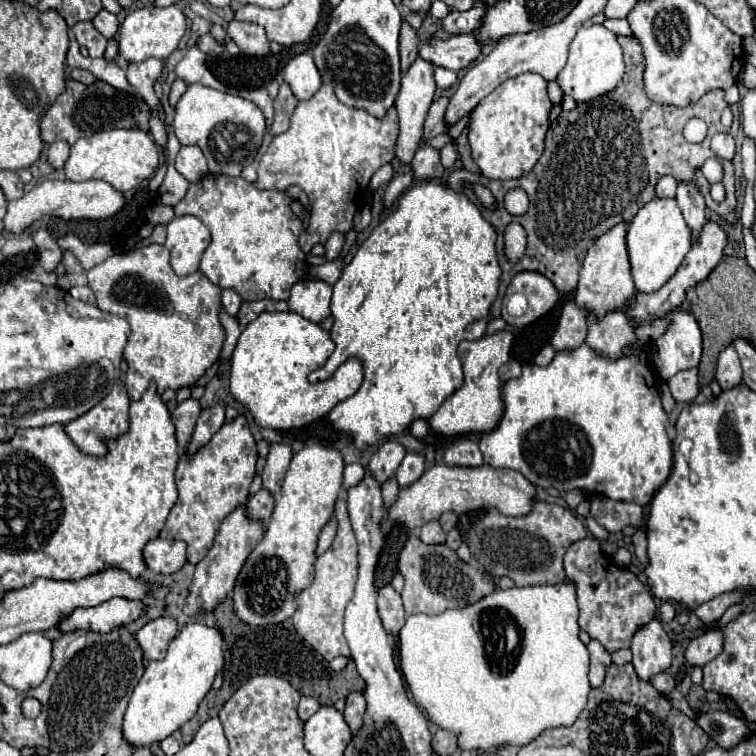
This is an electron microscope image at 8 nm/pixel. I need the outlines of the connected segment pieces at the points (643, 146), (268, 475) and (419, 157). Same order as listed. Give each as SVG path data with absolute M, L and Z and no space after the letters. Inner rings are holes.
M617 35L619 45L623 47L625 55L625 77L623 81L607 95L601 95L593 101L585 103L585 113L573 111L573 113L561 113L555 123L551 123L547 137L545 137L545 151L541 159L535 163L533 171L519 179L509 181L489 181L487 177L479 173L471 173L467 169L455 169L447 177L447 187L461 193L463 181L481 183L493 191L493 195L499 201L499 209L489 213L471 191L465 189L465 195L481 209L483 217L495 227L497 231L497 259L499 267L503 271L501 285L499 285L499 297L493 303L493 307L501 303L503 293L507 285L511 283L511 277L521 271L537 271L543 273L559 293L571 293L577 287L579 269L583 265L583 259L587 255L587 249L597 241L603 233L607 233L611 227L619 223L629 223L639 205L649 203L655 197L655 185L663 175L673 175L677 181L695 181L699 191L705 197L705 203L709 209L721 215L727 223L737 223L737 199L735 199L735 171L733 163L727 159L719 159L723 165L723 185L727 189L727 197L723 203L715 203L709 195L709 183L701 175L701 165L709 157L717 157L709 141L715 133L731 133L737 135L739 129L739 105L729 105L723 99L723 91L715 89L703 95L697 103L679 109L669 105L657 105L647 99L643 91L643 69L645 59L639 41L633 35ZM725 109L733 111L733 125L727 129L719 123L719 117ZM691 117L699 117L709 125L709 135L703 143L687 143L683 139L683 127ZM541 181L541 205L537 201L537 189ZM521 187L529 195L529 211L521 217L511 217L503 207L503 197L509 189ZM509 223L521 223L527 231L527 251L525 257L517 263L509 263L503 255L503 229Z
M271 445L267 463L263 469L263 489L267 489L271 495L277 495L281 491L281 483L285 477L285 471L291 461L291 447L289 445Z
M425 145L415 151L415 157L411 161L411 171L417 181L431 181L431 179L441 179L443 177L443 165L439 161L439 151Z

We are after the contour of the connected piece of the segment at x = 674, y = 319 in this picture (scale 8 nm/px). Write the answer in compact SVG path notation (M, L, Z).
M687 309L671 313L667 331L653 345L653 357L655 369L663 379L671 379L675 373L699 365L701 331Z

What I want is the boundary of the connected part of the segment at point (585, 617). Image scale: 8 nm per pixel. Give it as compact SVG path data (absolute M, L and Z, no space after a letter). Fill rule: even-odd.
M585 537L581 541L575 541L567 549L567 553L565 553L565 573L577 585L577 603L579 603L579 625L581 625L581 629L587 631L591 635L591 639L597 639L599 643L603 643L603 647L609 653L613 653L617 649L627 649L631 645L631 637L643 625L647 625L657 613L653 595L649 593L649 589L631 571L621 569L611 559L607 559L599 549L599 541L593 539L593 537Z

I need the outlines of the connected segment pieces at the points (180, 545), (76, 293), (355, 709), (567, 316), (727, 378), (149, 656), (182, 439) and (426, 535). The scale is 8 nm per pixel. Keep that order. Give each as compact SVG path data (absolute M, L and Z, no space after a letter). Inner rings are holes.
M157 537L147 543L143 555L151 571L161 575L171 575L177 573L187 563L187 543Z
M71 287L69 293L75 297L75 299L81 299L85 303L95 303L95 295L89 287Z
M351 693L347 697L347 707L343 711L345 721L349 723L351 731L357 733L363 725L363 715L365 715L365 697L361 693Z
M567 303L561 311L557 331L551 339L553 349L555 351L577 349L579 345L585 343L585 337L587 337L587 317L585 317L585 313L575 303Z
M729 345L725 351L721 351L715 377L723 391L733 389L735 385L741 383L741 363L739 363L739 357L737 357L733 345Z
M159 617L159 619L149 621L145 627L141 627L135 633L135 639L143 649L143 657L147 661L153 661L153 659L163 659L165 657L167 645L175 637L175 633L177 633L175 619Z
M187 399L187 401L179 403L175 407L175 411L171 413L171 419L177 429L177 445L181 449L185 449L185 445L189 443L199 413L201 413L201 407L199 407L199 401L195 401L195 399Z
M431 521L427 525L423 525L421 529L421 541L423 543L445 543L445 531L441 529L439 521Z

